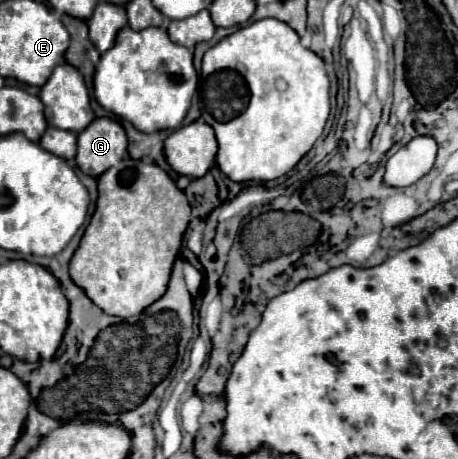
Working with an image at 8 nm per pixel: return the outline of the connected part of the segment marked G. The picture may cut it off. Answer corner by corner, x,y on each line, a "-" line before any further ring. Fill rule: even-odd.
108,117
94,119
86,131
78,133
76,165
82,173
96,179
124,157
126,147
128,139
118,121

